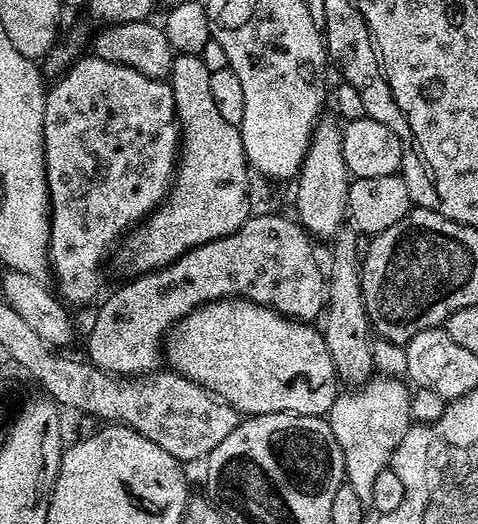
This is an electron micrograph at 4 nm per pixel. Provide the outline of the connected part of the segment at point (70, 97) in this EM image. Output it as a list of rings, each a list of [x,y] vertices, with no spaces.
[[[94,53],[88,56],[77,58],[76,62],[63,72],[55,80],[56,84],[47,88],[44,96],[44,164],[46,165],[46,177],[44,181],[48,183],[48,199],[50,202],[50,241],[48,242],[48,261],[51,274],[56,275],[60,282],[59,294],[65,304],[88,305],[93,302],[92,298],[100,291],[100,286],[104,283],[104,262],[108,259],[108,254],[127,236],[133,227],[137,226],[145,217],[152,214],[165,199],[168,192],[172,190],[172,180],[178,166],[178,152],[182,132],[180,130],[180,120],[176,117],[176,105],[174,103],[174,93],[171,82],[162,79],[151,79],[138,69],[130,69],[121,63],[106,61]]]

